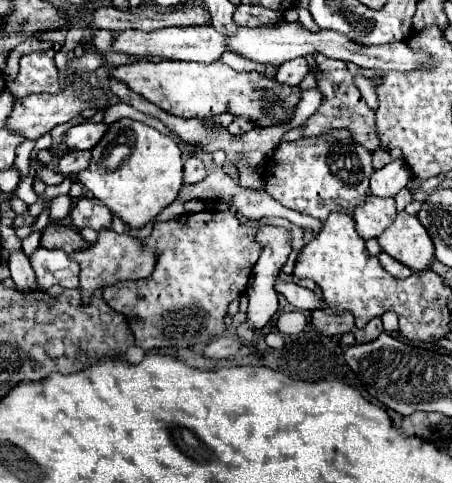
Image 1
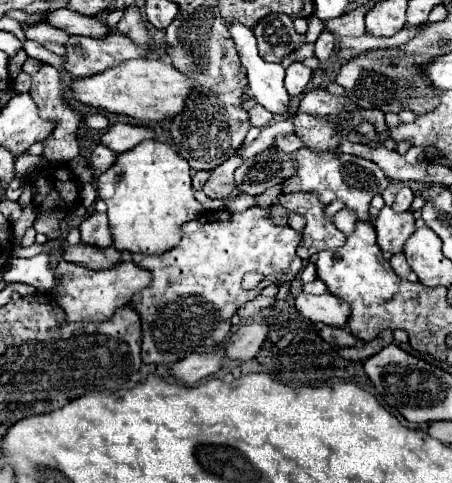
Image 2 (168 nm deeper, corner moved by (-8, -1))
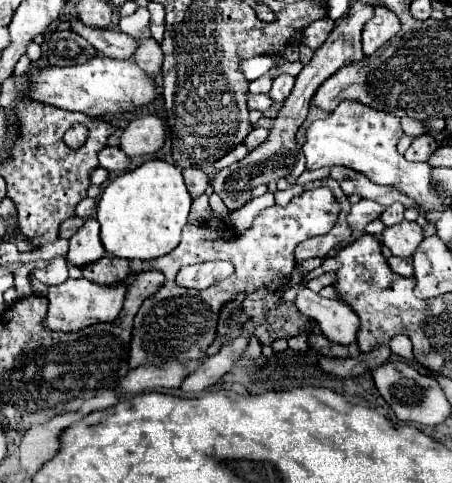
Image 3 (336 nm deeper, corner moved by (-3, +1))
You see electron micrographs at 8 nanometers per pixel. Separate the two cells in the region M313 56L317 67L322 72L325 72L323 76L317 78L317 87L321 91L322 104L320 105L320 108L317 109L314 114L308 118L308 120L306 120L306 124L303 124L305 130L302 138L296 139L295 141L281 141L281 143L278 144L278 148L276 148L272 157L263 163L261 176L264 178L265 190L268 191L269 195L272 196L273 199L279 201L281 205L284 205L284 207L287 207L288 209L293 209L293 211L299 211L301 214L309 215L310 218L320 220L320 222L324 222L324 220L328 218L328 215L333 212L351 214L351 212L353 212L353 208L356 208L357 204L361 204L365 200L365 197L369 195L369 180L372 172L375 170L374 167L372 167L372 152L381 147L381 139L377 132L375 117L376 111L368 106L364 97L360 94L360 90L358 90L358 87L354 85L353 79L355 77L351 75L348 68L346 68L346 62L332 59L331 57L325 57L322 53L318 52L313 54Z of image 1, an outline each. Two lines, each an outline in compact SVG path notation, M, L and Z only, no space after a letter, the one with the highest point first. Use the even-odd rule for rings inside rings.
M322 53L313 54L317 67L325 72L317 78L317 87L321 91L322 104L314 114L311 115L306 124L303 124L304 137L318 136L329 130L349 130L352 133L355 143L364 146L368 151L373 152L381 147L380 135L377 132L375 109L368 106L364 97L360 94L358 87L354 85L355 78L346 68L346 62L331 57L325 57Z
M329 130L318 136L304 137L295 141L281 141L271 158L263 163L261 176L265 190L281 205L310 218L324 222L333 212L351 214L357 204L361 204L369 195L369 180L372 172L372 152L359 143L355 143L349 130Z

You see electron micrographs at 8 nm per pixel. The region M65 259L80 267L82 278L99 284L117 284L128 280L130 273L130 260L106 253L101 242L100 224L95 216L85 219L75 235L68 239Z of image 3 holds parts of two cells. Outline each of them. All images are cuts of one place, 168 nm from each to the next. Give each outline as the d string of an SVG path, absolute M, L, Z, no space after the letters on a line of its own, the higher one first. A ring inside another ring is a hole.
M96 217L85 219L84 224L68 239L68 254L65 259L75 267L92 264L106 255L101 242L100 224Z
M106 253L103 258L85 266L80 266L83 277L99 284L111 285L128 280L130 260Z

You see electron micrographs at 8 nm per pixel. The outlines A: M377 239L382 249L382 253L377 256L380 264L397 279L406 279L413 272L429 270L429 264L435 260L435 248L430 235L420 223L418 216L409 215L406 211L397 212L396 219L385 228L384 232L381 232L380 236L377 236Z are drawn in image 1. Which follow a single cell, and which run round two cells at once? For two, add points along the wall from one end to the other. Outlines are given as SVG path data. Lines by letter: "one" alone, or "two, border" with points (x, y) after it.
A: two, border (382, 252), (387, 252), (403, 262), (412, 272)

